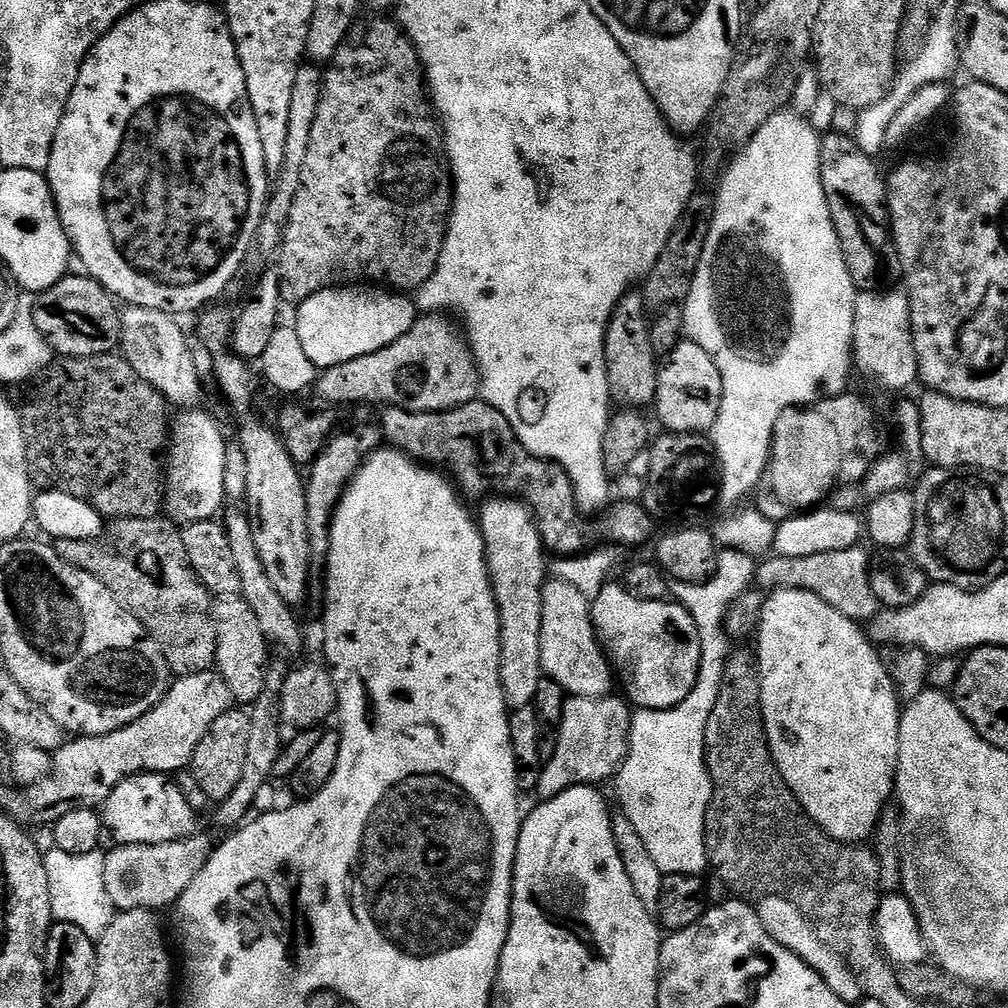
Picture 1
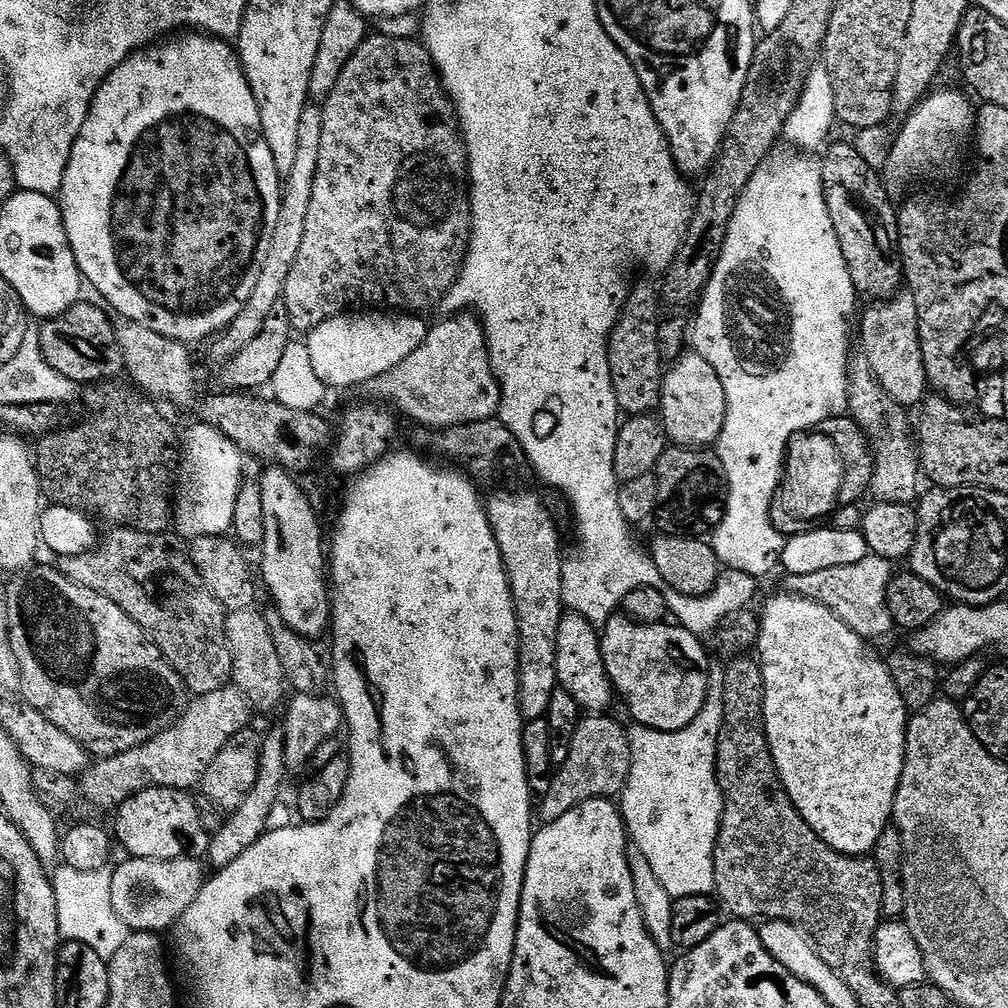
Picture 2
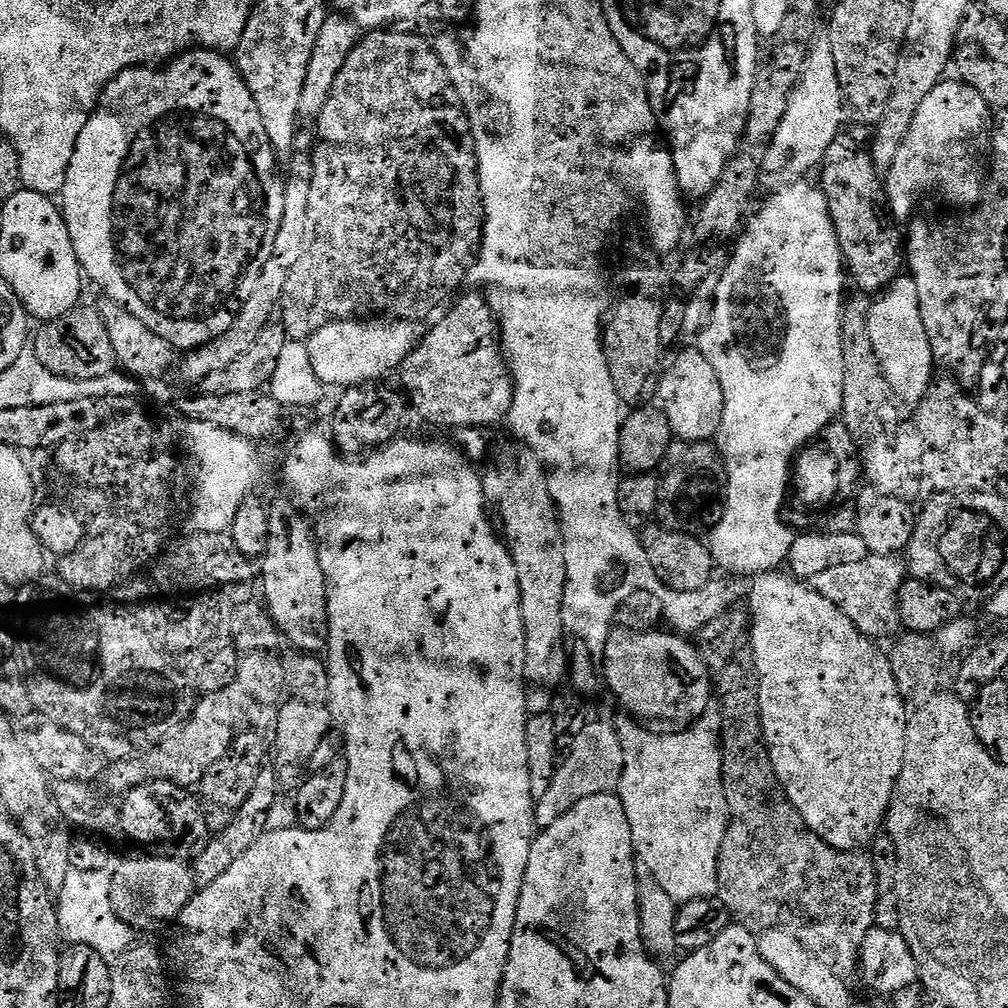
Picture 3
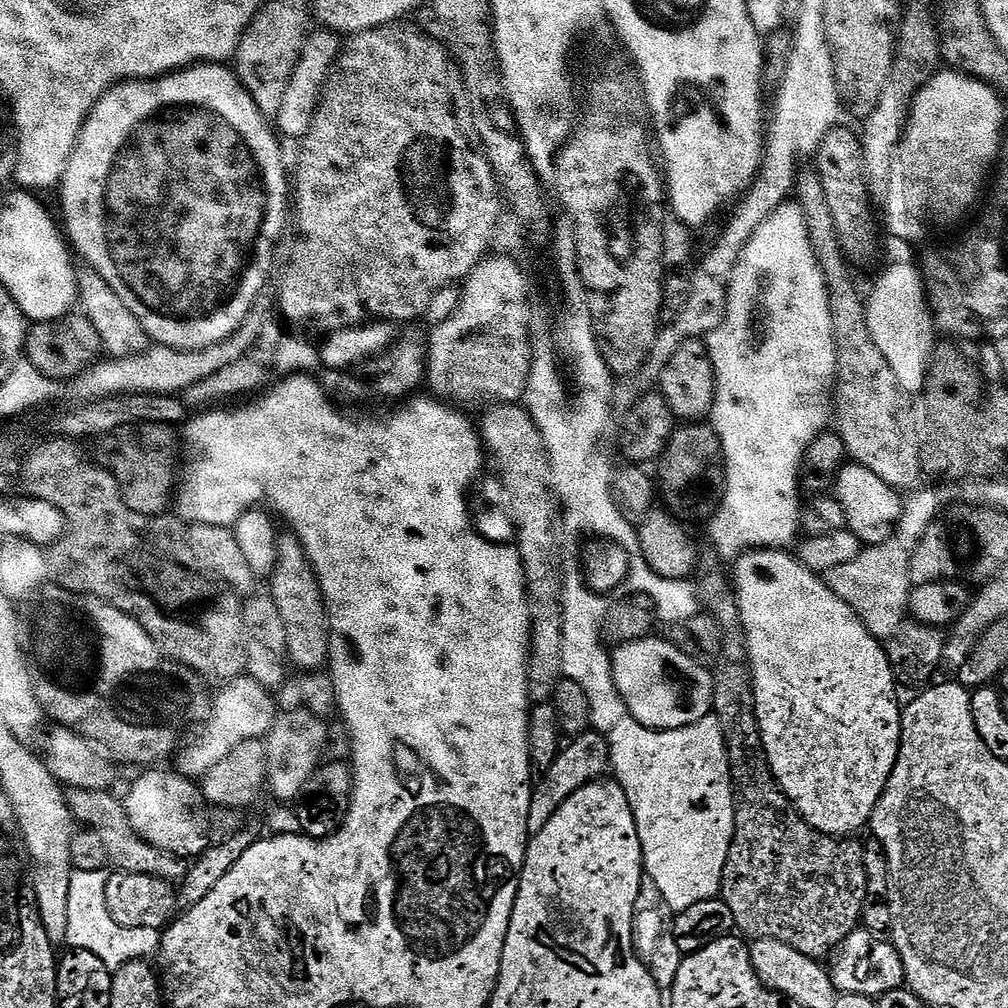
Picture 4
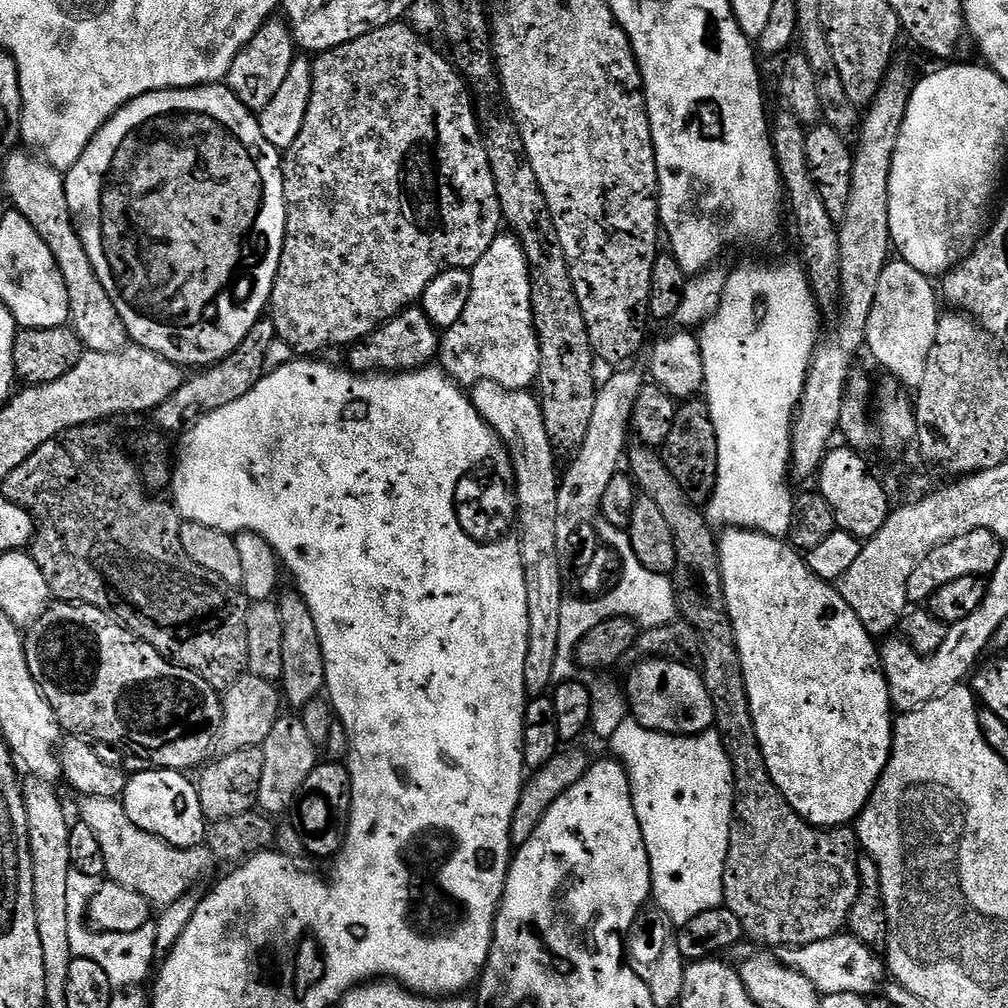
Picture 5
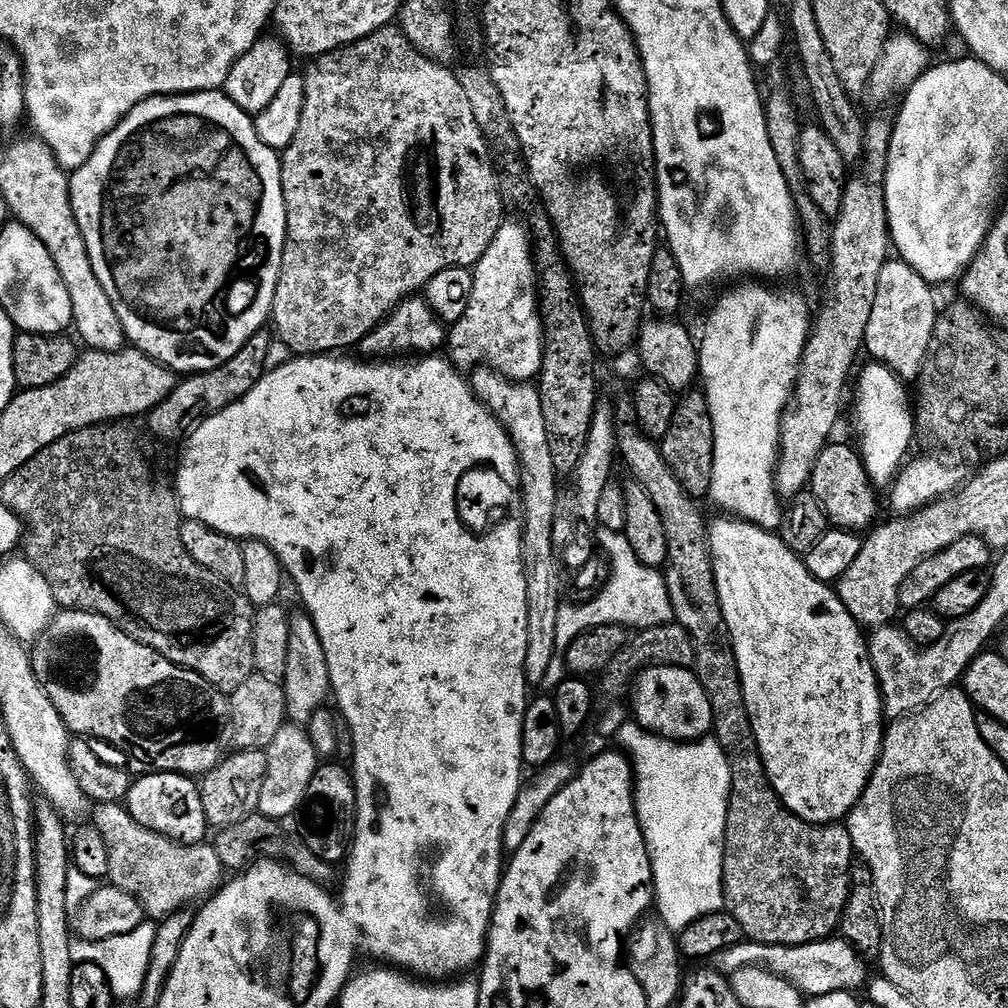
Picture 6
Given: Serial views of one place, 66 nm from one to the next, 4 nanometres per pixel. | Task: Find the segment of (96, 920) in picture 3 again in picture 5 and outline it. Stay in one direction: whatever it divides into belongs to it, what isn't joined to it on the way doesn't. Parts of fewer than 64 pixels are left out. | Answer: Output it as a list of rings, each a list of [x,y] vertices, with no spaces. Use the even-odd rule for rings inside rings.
[[[75,870],[69,871],[68,881],[66,882],[66,922],[70,930],[73,953],[76,956],[86,956],[89,960],[98,962],[103,968],[111,969],[112,964],[119,962],[120,956],[124,956],[127,952],[132,952],[136,948],[136,969],[132,972],[132,976],[136,980],[133,981],[144,982],[140,980],[147,978],[148,967],[152,964],[152,956],[148,952],[154,951],[156,944],[158,945],[157,925],[149,922],[136,932],[101,932],[93,930],[86,923],[86,913],[88,904],[91,902],[92,895],[95,894],[97,887],[97,877],[87,876]]]

